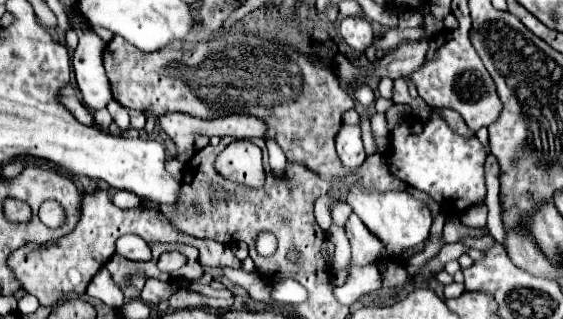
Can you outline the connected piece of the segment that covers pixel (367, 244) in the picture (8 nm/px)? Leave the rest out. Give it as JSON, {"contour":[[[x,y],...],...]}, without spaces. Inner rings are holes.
{"contour":[[[350,215],[346,221],[346,235],[352,245],[352,265],[368,265],[378,259],[382,253],[382,241],[370,233],[370,229],[358,219],[358,215]]]}

